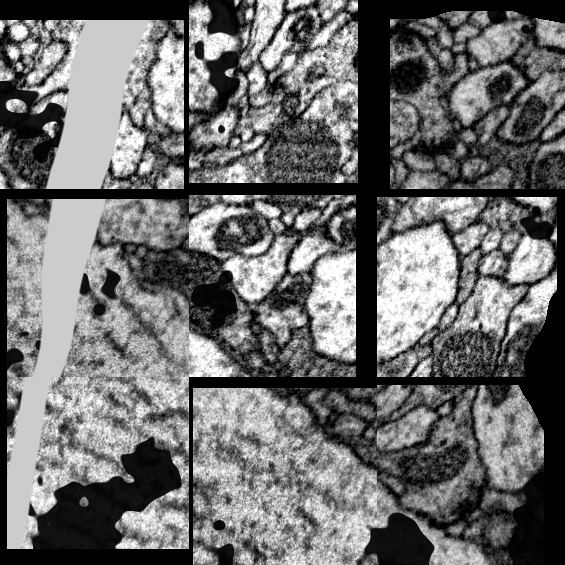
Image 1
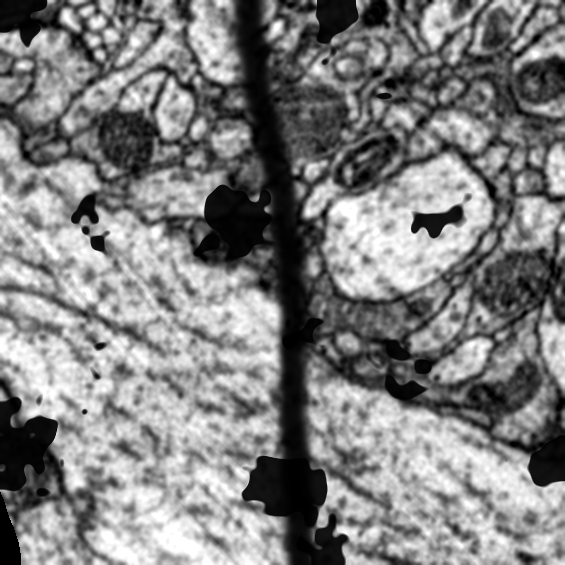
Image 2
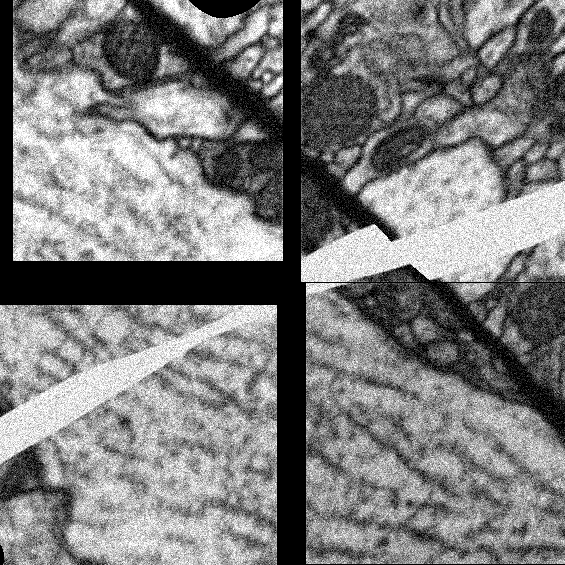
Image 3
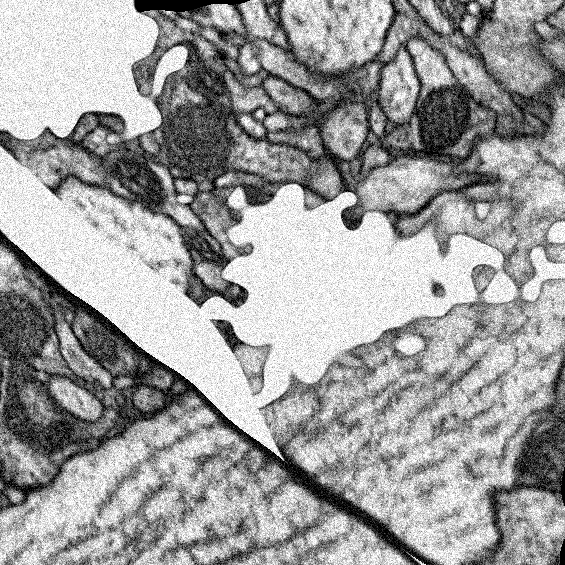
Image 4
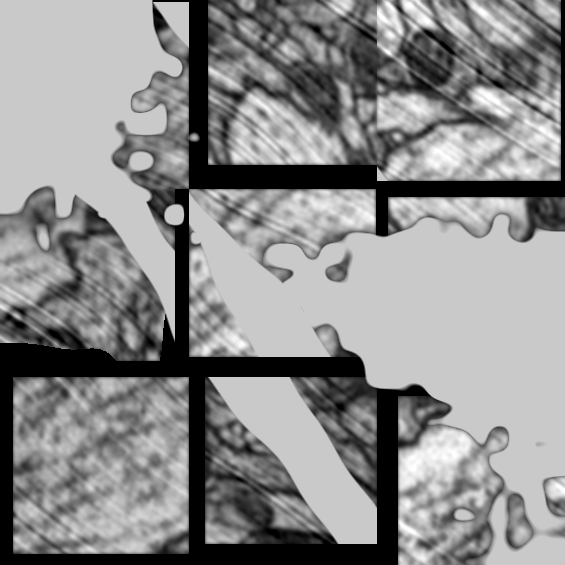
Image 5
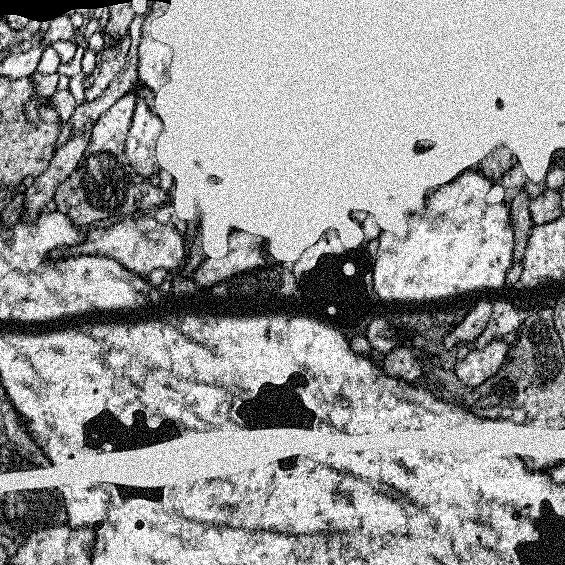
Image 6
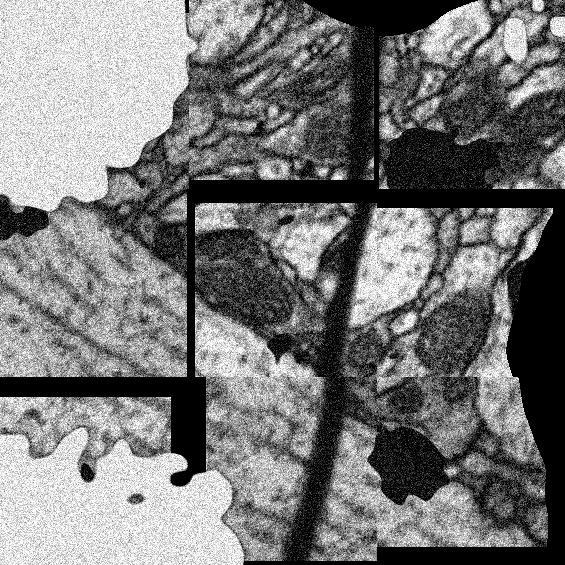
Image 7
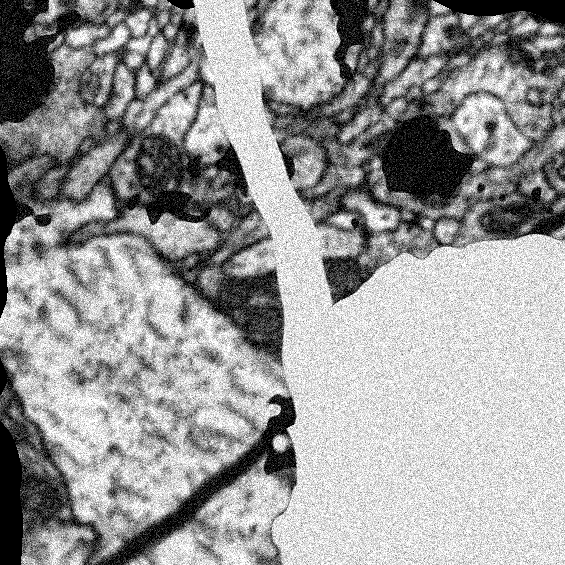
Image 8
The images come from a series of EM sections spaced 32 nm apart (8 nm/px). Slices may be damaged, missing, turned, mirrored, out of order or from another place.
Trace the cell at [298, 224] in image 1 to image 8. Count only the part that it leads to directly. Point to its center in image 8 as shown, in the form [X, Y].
[446, 231]

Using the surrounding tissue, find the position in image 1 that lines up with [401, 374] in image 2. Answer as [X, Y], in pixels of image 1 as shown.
[371, 435]

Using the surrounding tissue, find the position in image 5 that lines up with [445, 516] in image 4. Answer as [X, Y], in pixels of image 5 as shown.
[22, 256]

